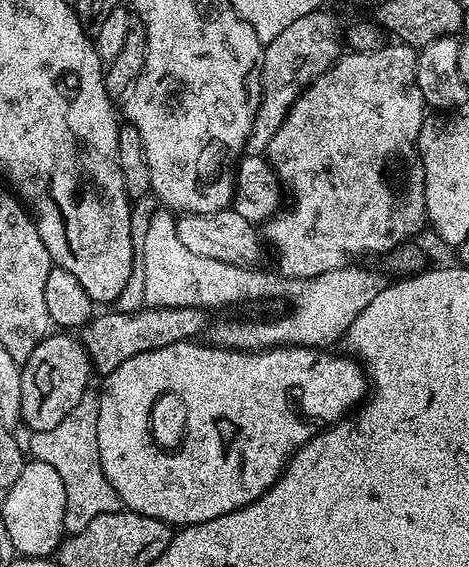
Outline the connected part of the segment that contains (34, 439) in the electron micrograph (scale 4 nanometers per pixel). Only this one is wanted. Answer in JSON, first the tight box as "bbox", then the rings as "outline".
{"bbox":[31,390,121,533],"outline":[[[89,390],[65,414],[58,426],[48,432],[31,432],[31,452],[34,459],[49,462],[53,470],[65,485],[65,522],[64,533],[80,532],[93,522],[93,518],[101,518],[101,514],[113,514],[120,511],[121,505],[117,490],[105,478],[105,470],[101,466],[101,450],[97,446],[97,414],[99,413],[99,398],[94,391]]]}

